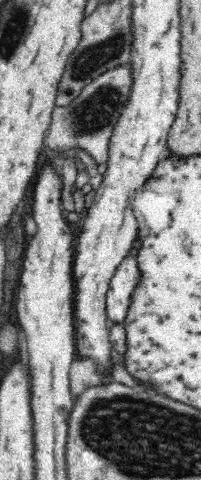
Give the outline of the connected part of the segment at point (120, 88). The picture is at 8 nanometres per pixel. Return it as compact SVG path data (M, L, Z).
M130 64L106 70L96 79L92 79L68 105L54 106L45 145L57 154L68 153L68 157L76 159L78 156L75 150L82 149L96 165L108 162L110 138L122 107L130 97L132 85Z

